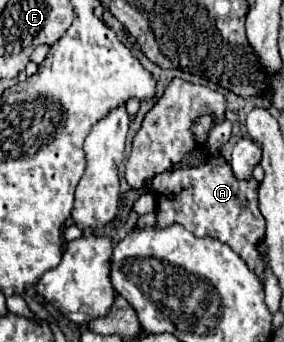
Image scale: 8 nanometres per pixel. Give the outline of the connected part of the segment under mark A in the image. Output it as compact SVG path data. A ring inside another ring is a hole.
M214 153L202 165L188 169L168 169L146 181L144 189L156 193L156 227L168 227L174 223L184 225L196 237L214 237L236 251L248 265L248 269L264 285L264 255L258 249L264 241L264 217L258 209L258 181L238 179L232 173L230 163Z

